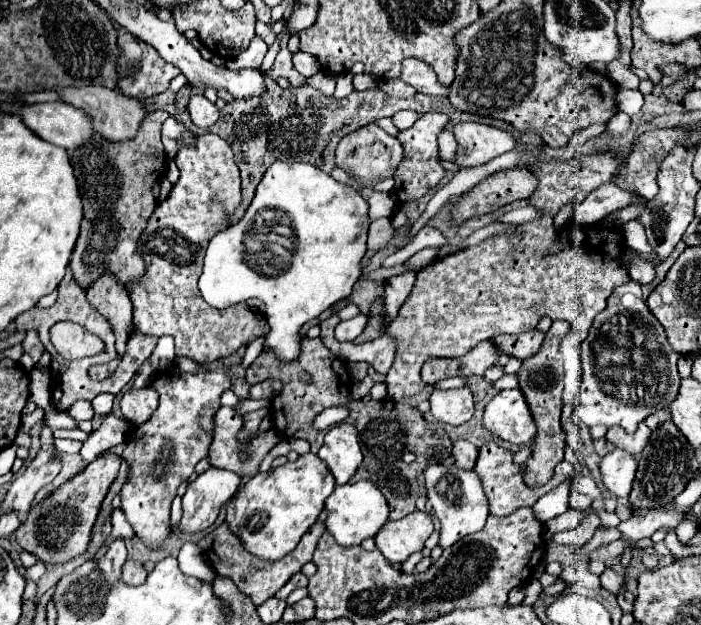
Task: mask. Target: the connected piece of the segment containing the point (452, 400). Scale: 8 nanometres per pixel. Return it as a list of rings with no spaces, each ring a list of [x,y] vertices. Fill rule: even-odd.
[[[468,387],[450,389],[450,391],[434,391],[430,395],[430,411],[442,423],[462,425],[474,413],[472,393]]]

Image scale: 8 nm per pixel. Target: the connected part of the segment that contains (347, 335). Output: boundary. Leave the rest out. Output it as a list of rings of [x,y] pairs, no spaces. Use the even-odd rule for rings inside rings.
[[[358,313],[356,317],[348,319],[348,321],[340,321],[340,325],[336,327],[336,339],[338,341],[354,341],[366,327],[368,323],[368,315]]]

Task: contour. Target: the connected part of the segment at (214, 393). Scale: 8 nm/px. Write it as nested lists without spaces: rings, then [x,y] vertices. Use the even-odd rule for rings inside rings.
[[[178,365],[156,371],[152,387],[160,395],[160,405],[152,419],[130,431],[122,459],[128,463],[130,477],[120,491],[122,509],[134,533],[150,547],[162,545],[170,535],[170,505],[178,485],[186,481],[200,459],[208,455],[214,437],[214,415],[220,397],[232,387],[232,373],[226,369],[186,373]]]

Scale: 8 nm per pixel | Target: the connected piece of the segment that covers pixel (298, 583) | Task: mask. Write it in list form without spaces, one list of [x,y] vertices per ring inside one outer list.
[[[296,573],[296,575],[294,575],[294,577],[292,577],[292,579],[278,591],[278,593],[276,593],[276,597],[278,597],[278,599],[286,599],[294,589],[298,589],[298,587],[306,587],[306,585],[308,585],[308,579],[306,579],[302,573]]]

